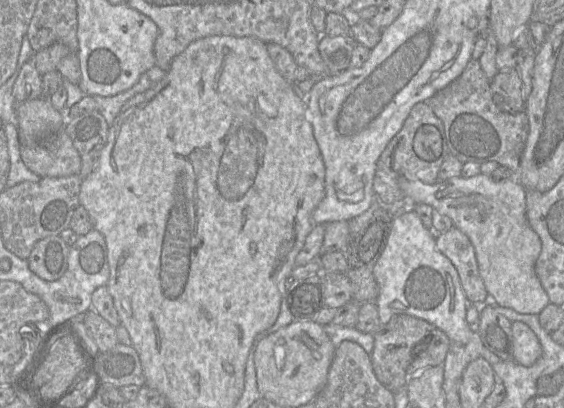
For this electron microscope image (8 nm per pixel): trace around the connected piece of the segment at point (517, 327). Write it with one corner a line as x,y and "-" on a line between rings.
512,322
514,359
523,366
532,366
542,355
542,347
536,334
523,322

